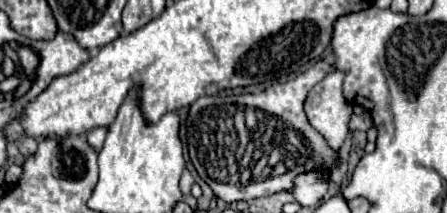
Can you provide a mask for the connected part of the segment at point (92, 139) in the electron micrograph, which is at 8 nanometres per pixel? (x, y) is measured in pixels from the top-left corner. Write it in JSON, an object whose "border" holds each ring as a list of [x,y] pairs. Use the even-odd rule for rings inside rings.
{"border":[[[98,127],[98,129],[94,129],[94,131],[90,131],[90,133],[86,135],[86,143],[88,143],[96,153],[100,153],[100,149],[102,149],[102,145],[104,145],[104,139],[106,139],[106,129],[102,129],[102,127]]]}

